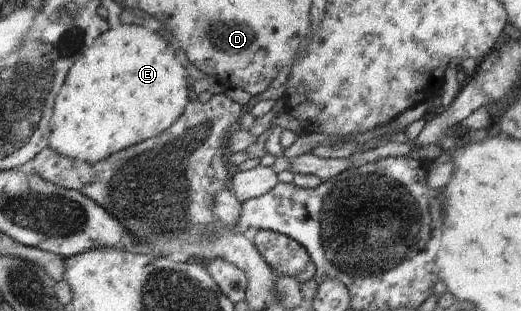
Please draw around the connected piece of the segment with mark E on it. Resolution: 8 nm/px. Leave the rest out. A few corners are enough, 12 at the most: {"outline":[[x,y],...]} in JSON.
{"outline":[[111,28],[73,64],[49,147],[89,165],[172,126],[179,42]]}

